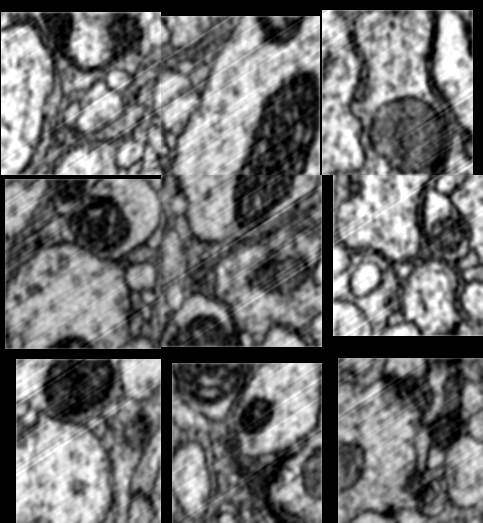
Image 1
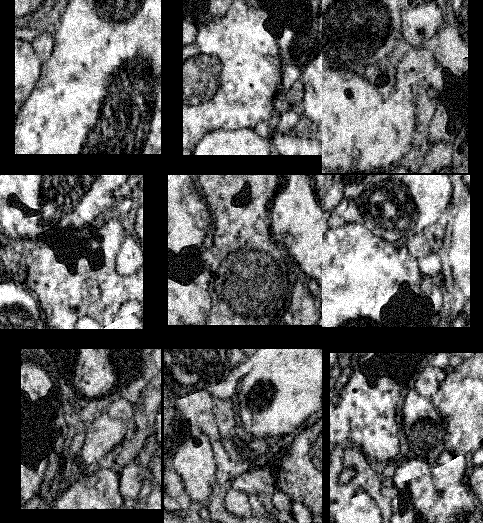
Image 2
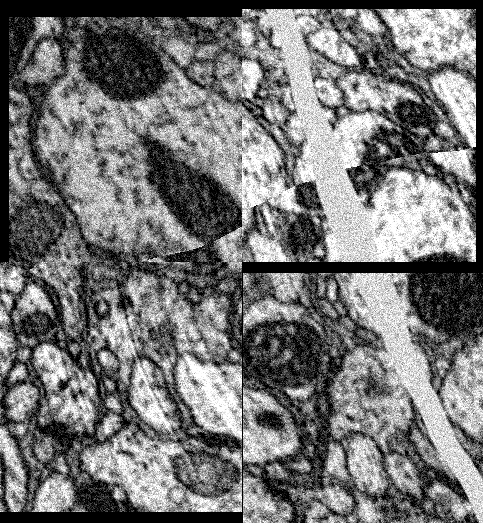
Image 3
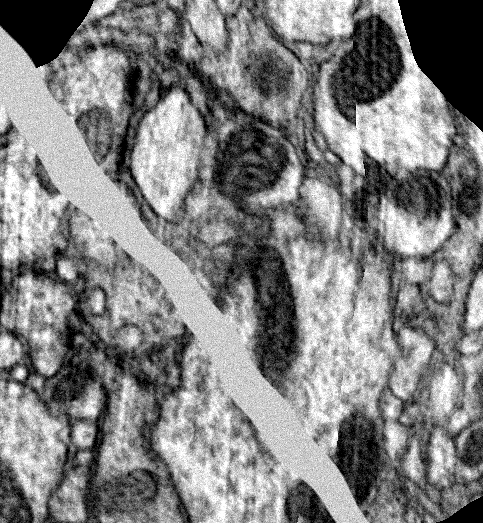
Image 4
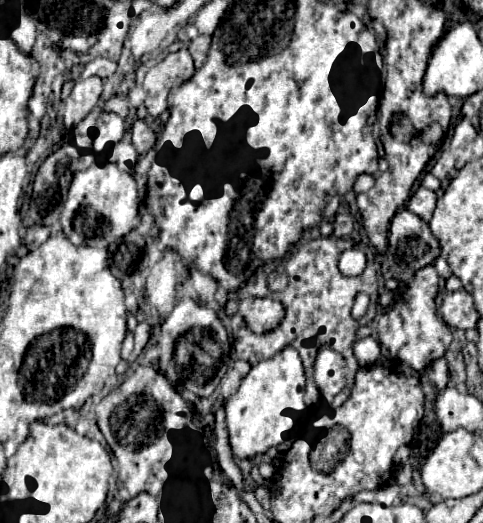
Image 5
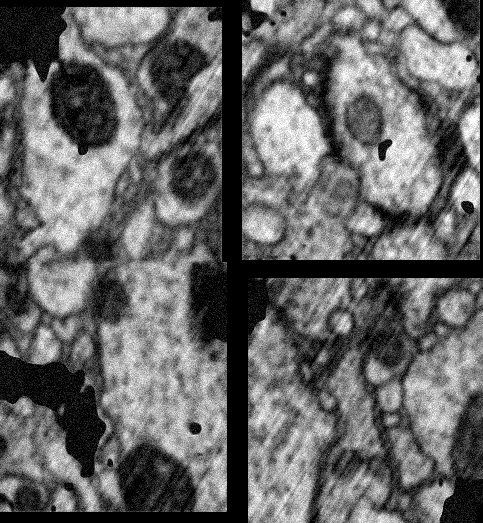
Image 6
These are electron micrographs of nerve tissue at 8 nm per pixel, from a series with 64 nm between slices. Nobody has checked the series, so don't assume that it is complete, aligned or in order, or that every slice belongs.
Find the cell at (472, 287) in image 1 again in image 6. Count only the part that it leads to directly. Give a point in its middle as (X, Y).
(454, 308)

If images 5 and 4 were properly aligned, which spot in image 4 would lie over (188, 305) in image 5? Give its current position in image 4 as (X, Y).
(290, 194)

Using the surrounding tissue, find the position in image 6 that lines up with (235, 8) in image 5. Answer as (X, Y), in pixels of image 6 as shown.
(133, 502)

